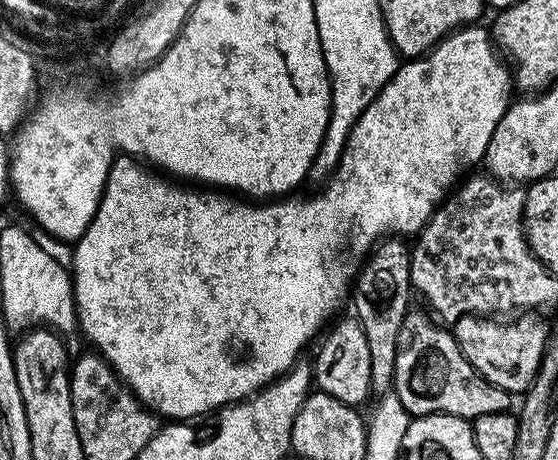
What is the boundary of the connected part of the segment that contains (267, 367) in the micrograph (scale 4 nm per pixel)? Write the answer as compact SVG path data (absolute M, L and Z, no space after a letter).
M482 26L459 28L457 32L445 36L426 55L407 59L399 67L392 79L380 90L380 94L376 94L368 110L360 114L356 126L352 128L352 134L348 136L344 154L336 170L319 187L323 188L315 196L290 194L285 198L251 202L249 199L239 198L237 195L227 194L222 190L203 190L198 186L187 186L185 183L175 182L129 154L119 155L115 159L106 179L106 188L102 191L102 200L98 203L96 214L84 230L84 234L73 245L74 301L78 311L78 326L81 335L87 336L95 344L91 345L98 355L103 356L114 367L114 373L128 385L141 404L145 404L159 417L167 416L165 418L167 421L190 422L215 412L217 408L225 408L228 404L236 404L239 400L253 396L255 392L265 388L267 384L271 384L299 363L301 356L298 355L305 350L306 343L318 331L319 333L323 331L322 323L341 306L345 296L347 299L348 289L352 284L352 268L350 272L345 258L342 257L342 251L346 248L346 239L349 236L352 247L369 249L371 245L383 238L410 238L422 231L422 227L430 221L432 213L446 199L451 189L459 183L460 177L469 173L471 171L469 168L477 160L479 163L485 157L492 132L496 130L496 124L500 122L500 118L504 118L506 109L512 103L511 69L500 55L491 33L487 29L485 32L484 29L478 27Z

